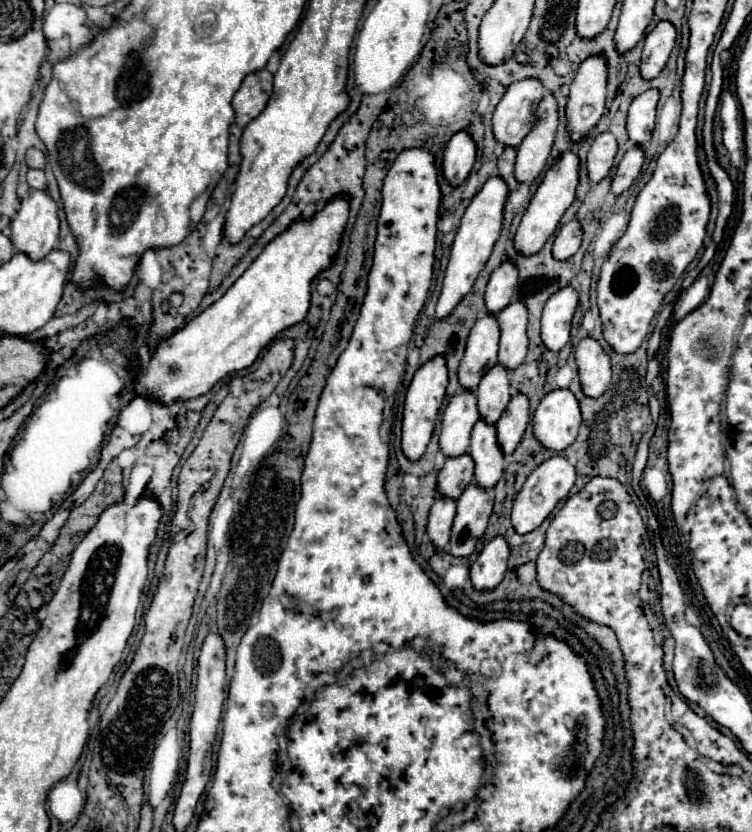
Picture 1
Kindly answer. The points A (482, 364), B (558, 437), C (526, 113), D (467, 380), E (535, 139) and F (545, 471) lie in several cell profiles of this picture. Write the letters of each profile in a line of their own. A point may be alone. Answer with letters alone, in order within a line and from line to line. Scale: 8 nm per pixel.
A D
B
C
E
F

